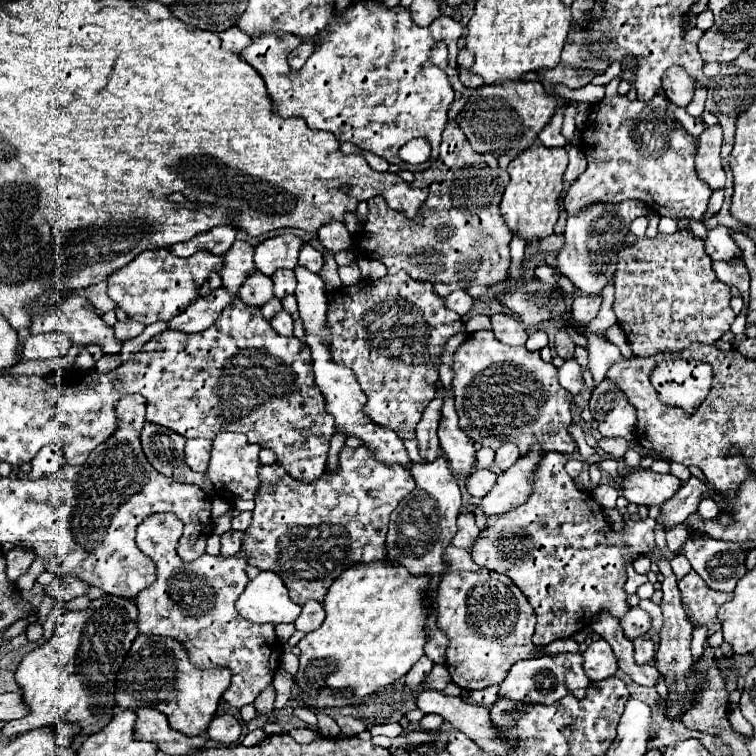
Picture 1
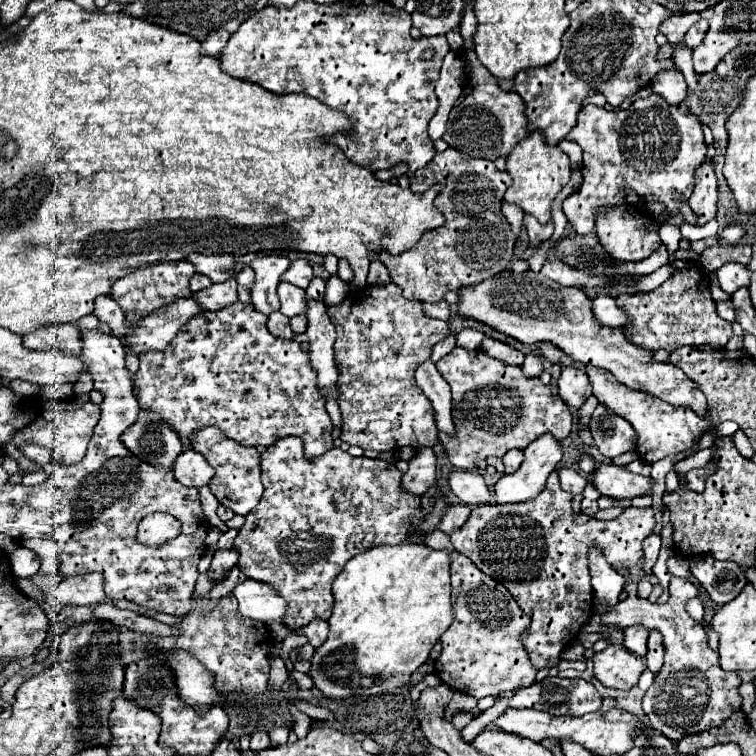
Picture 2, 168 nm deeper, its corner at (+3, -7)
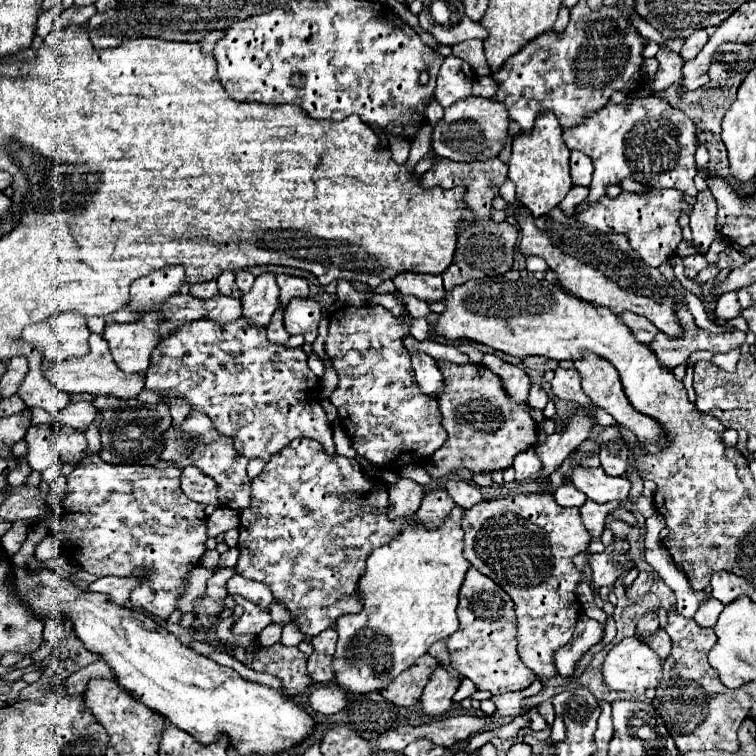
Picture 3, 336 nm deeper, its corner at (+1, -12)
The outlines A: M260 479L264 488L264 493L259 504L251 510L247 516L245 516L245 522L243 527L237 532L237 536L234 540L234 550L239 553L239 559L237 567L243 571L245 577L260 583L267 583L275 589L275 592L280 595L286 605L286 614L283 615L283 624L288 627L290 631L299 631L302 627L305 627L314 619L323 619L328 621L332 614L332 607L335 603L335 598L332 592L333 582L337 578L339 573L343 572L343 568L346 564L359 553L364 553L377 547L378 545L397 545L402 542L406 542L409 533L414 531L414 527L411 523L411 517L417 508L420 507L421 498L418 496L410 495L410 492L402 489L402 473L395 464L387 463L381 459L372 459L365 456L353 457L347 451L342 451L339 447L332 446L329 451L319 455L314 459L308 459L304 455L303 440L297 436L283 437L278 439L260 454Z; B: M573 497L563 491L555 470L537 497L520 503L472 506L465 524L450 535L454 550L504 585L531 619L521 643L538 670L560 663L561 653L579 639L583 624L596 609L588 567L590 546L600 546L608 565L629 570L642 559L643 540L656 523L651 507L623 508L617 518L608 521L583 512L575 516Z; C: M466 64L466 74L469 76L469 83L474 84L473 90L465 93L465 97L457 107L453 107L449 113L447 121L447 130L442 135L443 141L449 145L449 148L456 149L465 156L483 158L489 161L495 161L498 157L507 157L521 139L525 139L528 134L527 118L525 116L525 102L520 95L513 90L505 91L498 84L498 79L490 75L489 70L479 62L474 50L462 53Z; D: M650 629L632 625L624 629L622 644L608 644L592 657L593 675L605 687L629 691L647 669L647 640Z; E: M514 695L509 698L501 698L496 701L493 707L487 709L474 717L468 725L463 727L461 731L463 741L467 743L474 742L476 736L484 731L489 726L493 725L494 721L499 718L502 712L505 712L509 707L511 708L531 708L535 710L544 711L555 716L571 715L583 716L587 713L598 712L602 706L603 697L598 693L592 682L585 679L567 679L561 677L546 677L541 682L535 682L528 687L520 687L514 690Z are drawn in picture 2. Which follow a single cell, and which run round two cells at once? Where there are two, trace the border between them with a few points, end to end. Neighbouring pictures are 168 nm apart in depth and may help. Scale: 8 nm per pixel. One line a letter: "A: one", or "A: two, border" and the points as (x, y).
A: one
B: one
C: one
D: two, border (622, 643), (628, 650), (645, 657)
E: one

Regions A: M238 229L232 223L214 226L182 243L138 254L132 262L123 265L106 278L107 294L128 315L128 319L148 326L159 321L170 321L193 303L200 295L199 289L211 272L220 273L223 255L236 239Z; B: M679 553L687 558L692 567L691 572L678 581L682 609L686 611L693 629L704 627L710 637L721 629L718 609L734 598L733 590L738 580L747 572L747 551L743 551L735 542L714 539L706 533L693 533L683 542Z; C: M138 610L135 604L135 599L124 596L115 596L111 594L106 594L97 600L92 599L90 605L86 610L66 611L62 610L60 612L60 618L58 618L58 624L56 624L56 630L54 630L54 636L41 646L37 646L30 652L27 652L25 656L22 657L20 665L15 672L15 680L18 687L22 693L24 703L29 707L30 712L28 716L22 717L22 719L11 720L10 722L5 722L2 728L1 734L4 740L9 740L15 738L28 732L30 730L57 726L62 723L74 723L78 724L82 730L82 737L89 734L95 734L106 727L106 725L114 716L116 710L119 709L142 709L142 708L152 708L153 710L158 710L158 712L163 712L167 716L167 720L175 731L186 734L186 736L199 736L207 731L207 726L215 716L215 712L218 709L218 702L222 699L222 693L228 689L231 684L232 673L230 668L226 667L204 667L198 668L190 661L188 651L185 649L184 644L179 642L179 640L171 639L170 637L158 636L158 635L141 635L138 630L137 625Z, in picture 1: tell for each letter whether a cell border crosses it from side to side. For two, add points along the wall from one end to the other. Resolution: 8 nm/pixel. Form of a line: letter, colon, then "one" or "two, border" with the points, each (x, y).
A: two, border (168, 251), (174, 255), (188, 256), (196, 251), (205, 249), (211, 253), (222, 255)
B: two, border (692, 568), (709, 587), (724, 592), (732, 592)
C: two, border (139, 633), (131, 641), (129, 650), (116, 673), (114, 682), (116, 709)

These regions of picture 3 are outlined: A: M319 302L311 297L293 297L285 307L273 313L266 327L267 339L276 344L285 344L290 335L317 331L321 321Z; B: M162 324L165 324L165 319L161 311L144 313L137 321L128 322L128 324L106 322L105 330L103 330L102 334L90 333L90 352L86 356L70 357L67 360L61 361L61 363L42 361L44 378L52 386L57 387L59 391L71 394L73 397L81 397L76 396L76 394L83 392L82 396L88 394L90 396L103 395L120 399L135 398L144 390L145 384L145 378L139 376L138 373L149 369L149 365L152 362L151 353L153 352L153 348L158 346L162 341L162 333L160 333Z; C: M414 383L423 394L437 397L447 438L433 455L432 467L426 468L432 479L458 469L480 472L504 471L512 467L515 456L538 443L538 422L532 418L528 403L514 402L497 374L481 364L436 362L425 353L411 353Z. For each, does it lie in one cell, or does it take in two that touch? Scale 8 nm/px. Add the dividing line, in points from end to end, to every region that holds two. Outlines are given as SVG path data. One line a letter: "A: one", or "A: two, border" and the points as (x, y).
A: two, border (282, 307), (283, 325), (290, 334)
B: two, border (102, 334), (108, 344), (108, 350), (112, 355), (114, 363), (126, 372), (137, 373)
C: two, border (437, 362), (436, 366), (444, 381), (444, 388), (438, 397)

